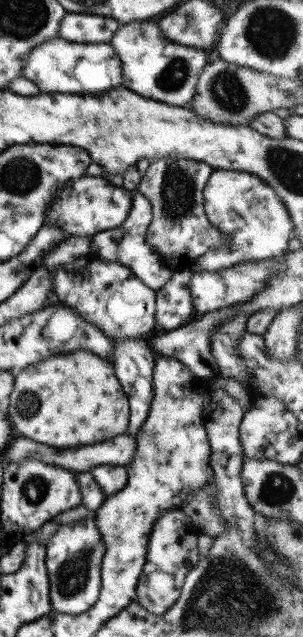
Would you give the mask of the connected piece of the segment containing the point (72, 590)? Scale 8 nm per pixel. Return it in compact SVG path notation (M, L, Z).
M90 512L84 519L72 524L60 524L48 539L45 565L49 578L52 609L69 615L82 615L99 599L101 591L101 564L107 551L102 533L96 525L96 514Z

